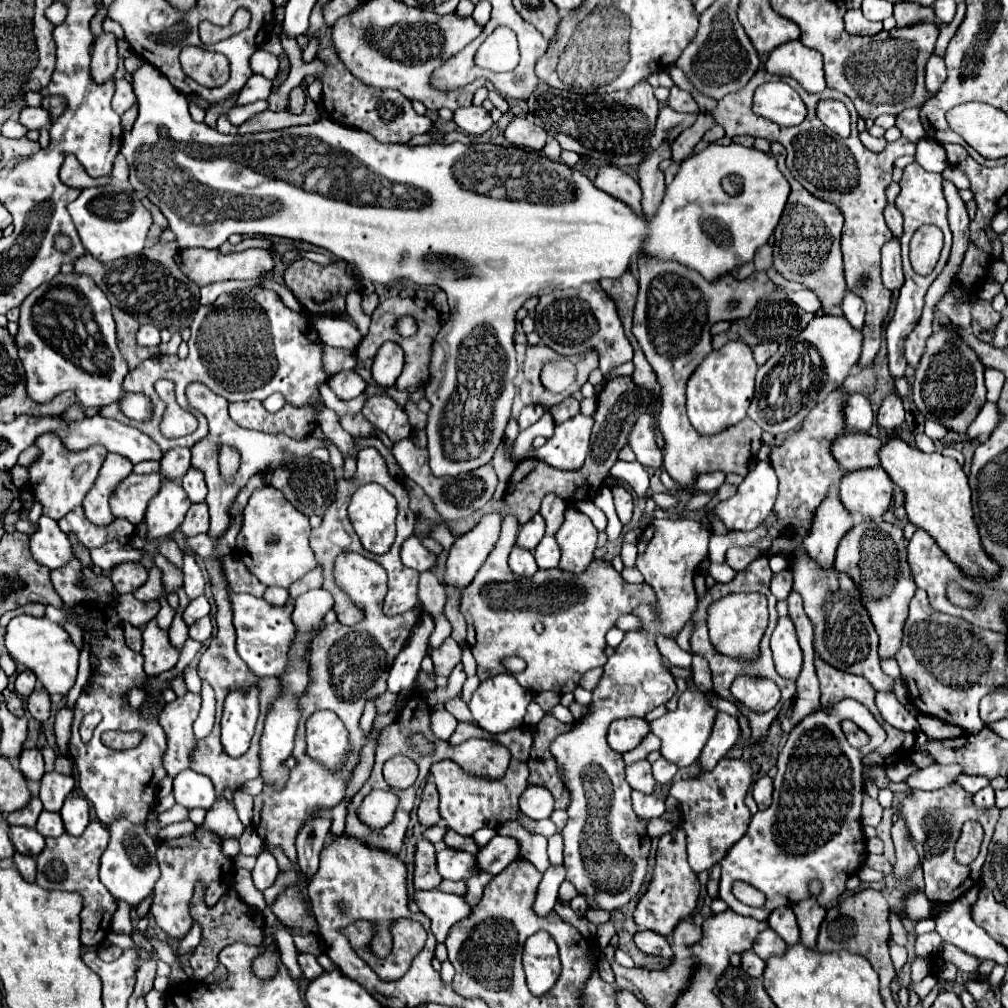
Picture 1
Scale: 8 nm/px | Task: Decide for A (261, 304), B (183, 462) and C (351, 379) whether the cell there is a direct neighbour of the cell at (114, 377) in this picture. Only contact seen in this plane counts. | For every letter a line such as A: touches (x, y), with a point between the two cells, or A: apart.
A: touches (132, 391)
B: apart
C: apart

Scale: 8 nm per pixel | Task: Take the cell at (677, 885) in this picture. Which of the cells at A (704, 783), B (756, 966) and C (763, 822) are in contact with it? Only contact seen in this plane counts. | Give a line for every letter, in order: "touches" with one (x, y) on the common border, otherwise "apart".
A: touches (686, 850)
B: apart
C: apart

